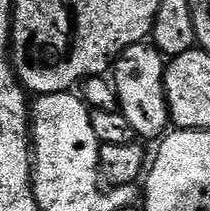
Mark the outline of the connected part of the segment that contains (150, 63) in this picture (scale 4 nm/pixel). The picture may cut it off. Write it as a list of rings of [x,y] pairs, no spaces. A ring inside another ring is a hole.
[[[146,41],[128,47],[117,56],[111,68],[111,82],[117,88],[117,106],[120,113],[123,117],[127,117],[134,136],[142,140],[160,140],[171,127],[169,102],[165,96],[166,66],[166,57],[152,42]]]

